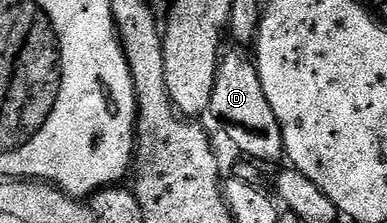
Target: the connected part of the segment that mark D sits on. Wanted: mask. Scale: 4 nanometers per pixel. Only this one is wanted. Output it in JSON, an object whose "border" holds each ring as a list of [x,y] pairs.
{"border":[[[228,51],[221,55],[208,112],[216,115],[222,123],[233,124],[244,131],[233,134],[232,144],[250,159],[276,160],[284,156],[282,126],[278,126],[278,118],[274,118],[274,110],[270,110],[270,102],[266,102],[266,90],[262,90],[255,63],[249,57],[247,60],[240,52]]]}

